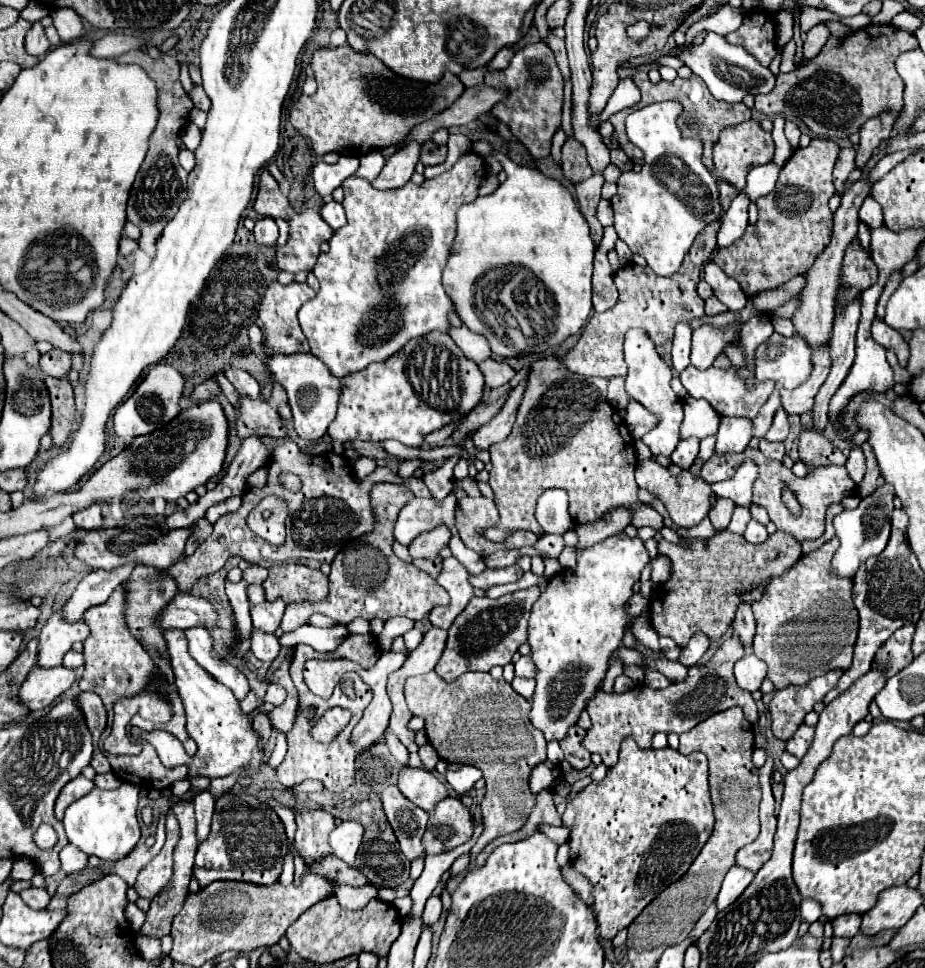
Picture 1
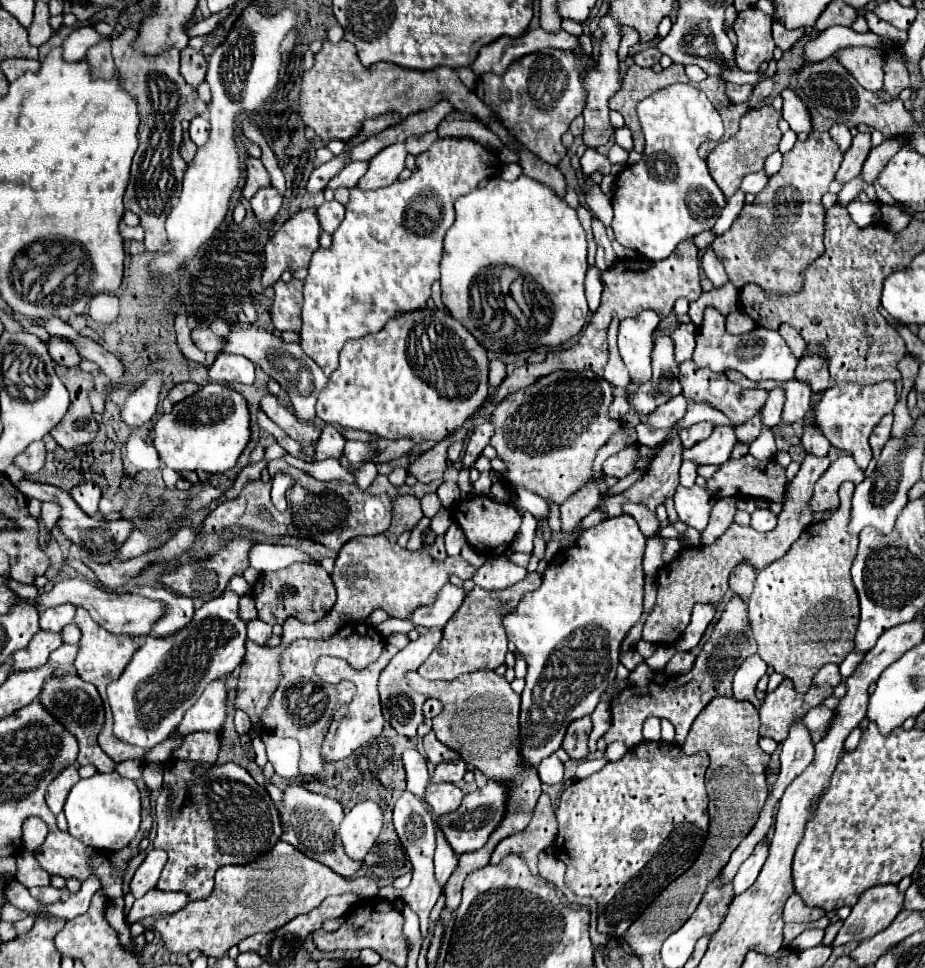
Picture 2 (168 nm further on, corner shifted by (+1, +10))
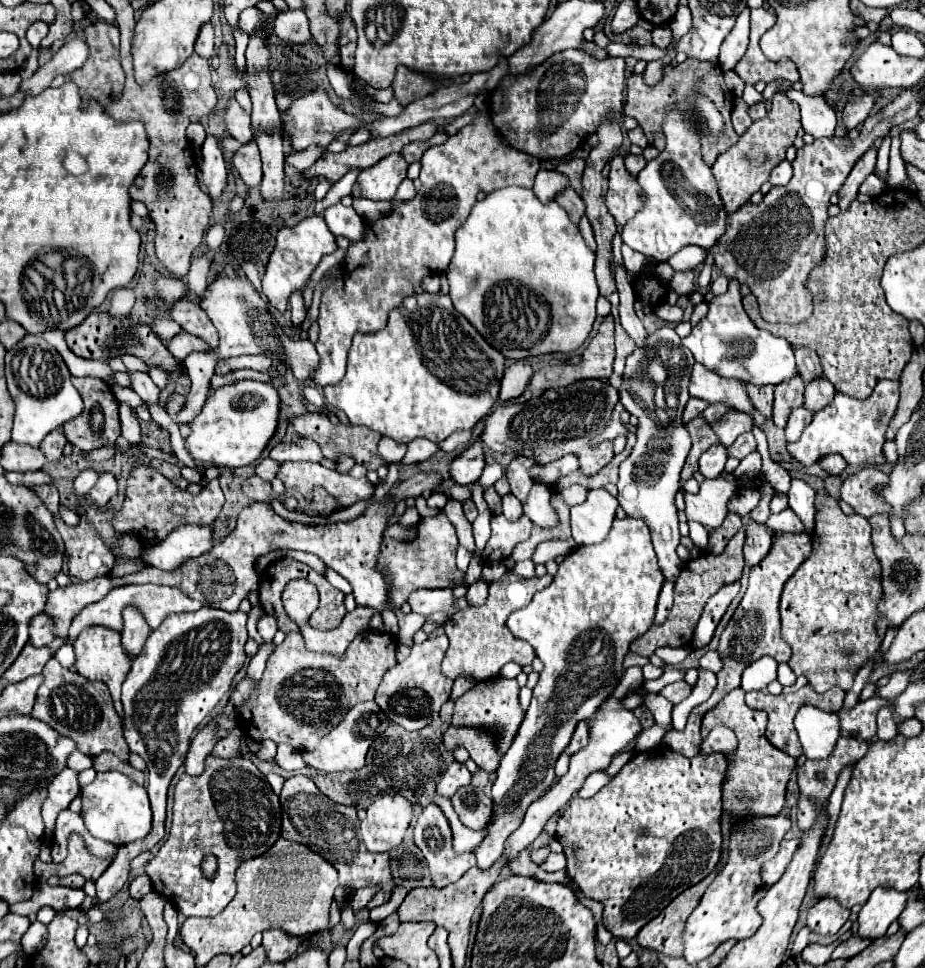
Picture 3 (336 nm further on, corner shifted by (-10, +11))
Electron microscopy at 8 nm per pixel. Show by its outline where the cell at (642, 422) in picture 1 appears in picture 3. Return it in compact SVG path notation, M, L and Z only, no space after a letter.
M690 399L688 405L686 405L686 409L684 409L684 421L688 423L690 419L698 417L698 415L708 407L708 405L710 405L710 403L704 401L704 399Z

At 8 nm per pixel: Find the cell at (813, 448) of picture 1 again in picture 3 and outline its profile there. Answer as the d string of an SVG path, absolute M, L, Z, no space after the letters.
M744 527L728 541L726 549L722 555L712 555L712 553L702 553L696 561L688 561L674 585L674 605L670 609L668 619L662 625L652 625L642 637L634 639L630 643L630 651L650 657L658 647L690 647L694 629L698 625L698 619L702 615L704 603L724 585L734 583L742 577L742 567L744 567L744 555L742 555L742 545L744 545Z

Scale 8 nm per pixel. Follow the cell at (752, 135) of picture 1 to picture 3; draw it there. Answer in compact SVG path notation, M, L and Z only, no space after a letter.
M776 93L772 99L774 107L768 111L768 115L762 121L752 123L748 131L738 139L738 143L730 151L718 155L716 163L712 165L716 187L726 207L726 213L734 213L740 205L750 201L752 193L760 191L762 183L768 181L770 171L786 157L786 149L792 147L796 139L796 133L800 129L798 105L780 93Z

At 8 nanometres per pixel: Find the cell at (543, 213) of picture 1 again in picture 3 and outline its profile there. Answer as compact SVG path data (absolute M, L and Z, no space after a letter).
M502 187L490 195L486 195L482 201L478 201L472 207L472 213L464 221L464 225L456 231L456 251L454 257L446 269L448 285L450 285L450 299L458 313L462 313L476 329L478 333L494 347L498 349L506 359L520 361L532 355L544 355L544 353L570 353L578 349L590 335L594 319L596 319L596 299L598 299L598 287L596 287L596 277L594 277L594 253L586 247L580 229L570 221L566 211L556 203L540 203L538 197L534 195L532 189L522 189L522 187Z

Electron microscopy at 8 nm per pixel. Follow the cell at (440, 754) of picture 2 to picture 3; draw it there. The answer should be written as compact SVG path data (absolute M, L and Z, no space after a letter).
M450 725L444 733L444 745L448 751L452 751L456 745L466 747L472 761L488 773L494 773L498 769L500 753L496 747L496 735L490 729Z

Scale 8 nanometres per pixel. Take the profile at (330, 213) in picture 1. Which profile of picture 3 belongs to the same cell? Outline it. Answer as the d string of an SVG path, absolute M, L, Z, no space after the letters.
M336 203L324 211L324 219L334 235L344 235L350 241L360 241L364 237L366 223L352 207Z

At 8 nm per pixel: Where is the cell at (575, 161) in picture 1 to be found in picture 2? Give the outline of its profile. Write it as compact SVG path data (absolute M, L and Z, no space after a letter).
M587 148L585 154L581 156L581 168L583 168L583 172L595 172L597 170L603 176L611 174L611 162L609 162L609 158L603 156L597 150L591 150L591 148Z

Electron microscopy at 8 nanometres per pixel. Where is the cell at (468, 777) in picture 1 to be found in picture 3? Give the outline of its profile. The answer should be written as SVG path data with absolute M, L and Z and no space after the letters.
M454 761L454 763L448 767L448 771L442 775L442 779L438 781L436 793L450 799L450 797L456 795L456 791L458 791L460 787L464 787L464 785L470 785L470 771L468 771L462 763Z

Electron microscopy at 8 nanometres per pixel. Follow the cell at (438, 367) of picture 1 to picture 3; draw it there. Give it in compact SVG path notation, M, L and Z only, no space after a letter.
M422 291L422 293L414 293L414 295L406 297L406 301L402 301L402 305L398 309L392 309L390 317L388 317L388 323L386 323L384 329L374 331L374 333L356 333L354 335L352 347L350 347L350 353L348 353L348 371L346 371L344 379L338 385L324 387L324 397L326 397L326 401L328 401L328 405L332 409L338 409L338 411L346 413L346 417L348 417L350 423L354 423L354 425L366 425L366 427L382 433L384 437L390 437L390 439L398 441L398 443L410 443L416 437L426 437L426 439L438 443L438 441L446 439L448 435L452 435L458 429L472 429L480 419L484 419L490 413L492 405L498 399L502 375L504 375L504 355L498 353L496 349L492 349L484 341L484 337L470 325L470 321L454 309L450 297L444 295L444 293L440 293L440 291L438 293L426 293L426 291Z

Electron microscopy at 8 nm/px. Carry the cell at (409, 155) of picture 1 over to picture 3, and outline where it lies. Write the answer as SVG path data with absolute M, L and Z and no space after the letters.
M394 153L386 159L382 159L378 165L364 169L354 187L352 197L362 197L370 201L392 201L398 185L406 177L408 163L400 153Z

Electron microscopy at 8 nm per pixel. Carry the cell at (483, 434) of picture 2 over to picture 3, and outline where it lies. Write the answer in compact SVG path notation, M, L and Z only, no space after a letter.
M476 441L450 463L450 479L458 485L474 485L480 479L484 465L482 441Z

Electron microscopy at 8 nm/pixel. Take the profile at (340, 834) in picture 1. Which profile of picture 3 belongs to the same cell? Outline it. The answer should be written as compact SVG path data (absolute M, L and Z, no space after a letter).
M402 795L378 797L362 821L362 837L370 851L396 849L412 821L412 801Z

